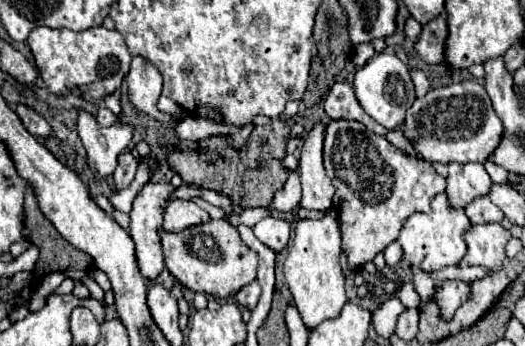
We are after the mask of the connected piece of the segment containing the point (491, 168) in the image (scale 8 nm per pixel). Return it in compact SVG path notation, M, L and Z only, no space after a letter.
M487 159L483 165L485 165L485 171L489 173L489 177L491 177L495 183L507 183L507 171L505 171L501 165L493 163L491 159Z

